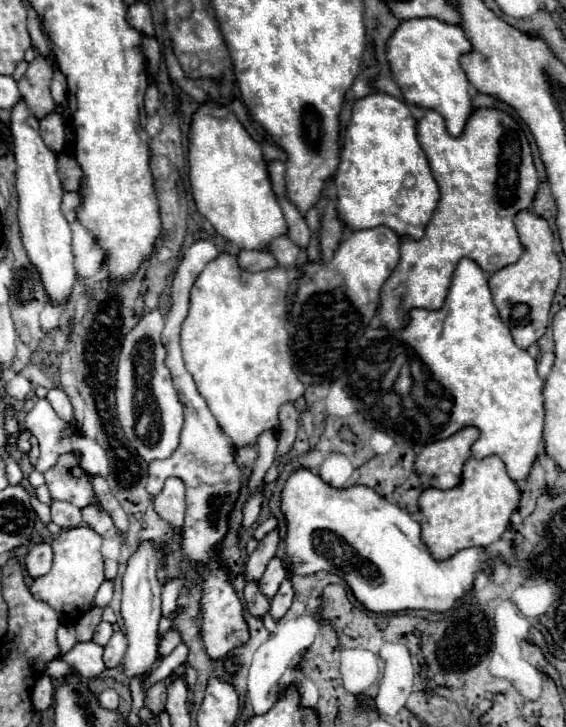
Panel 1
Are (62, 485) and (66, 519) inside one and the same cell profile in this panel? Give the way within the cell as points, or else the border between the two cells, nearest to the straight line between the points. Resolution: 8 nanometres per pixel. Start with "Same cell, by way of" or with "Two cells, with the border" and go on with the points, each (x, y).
Two cells, with the border (51, 498), (73, 503), (73, 506), (81, 508)

